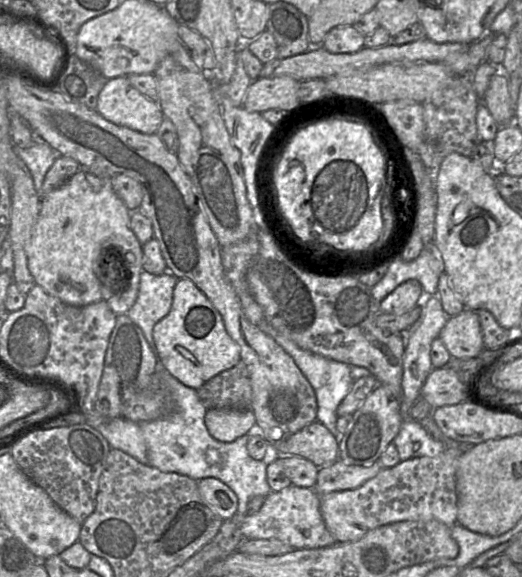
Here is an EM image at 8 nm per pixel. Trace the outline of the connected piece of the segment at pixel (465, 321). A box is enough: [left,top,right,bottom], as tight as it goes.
[439,308,485,358]

